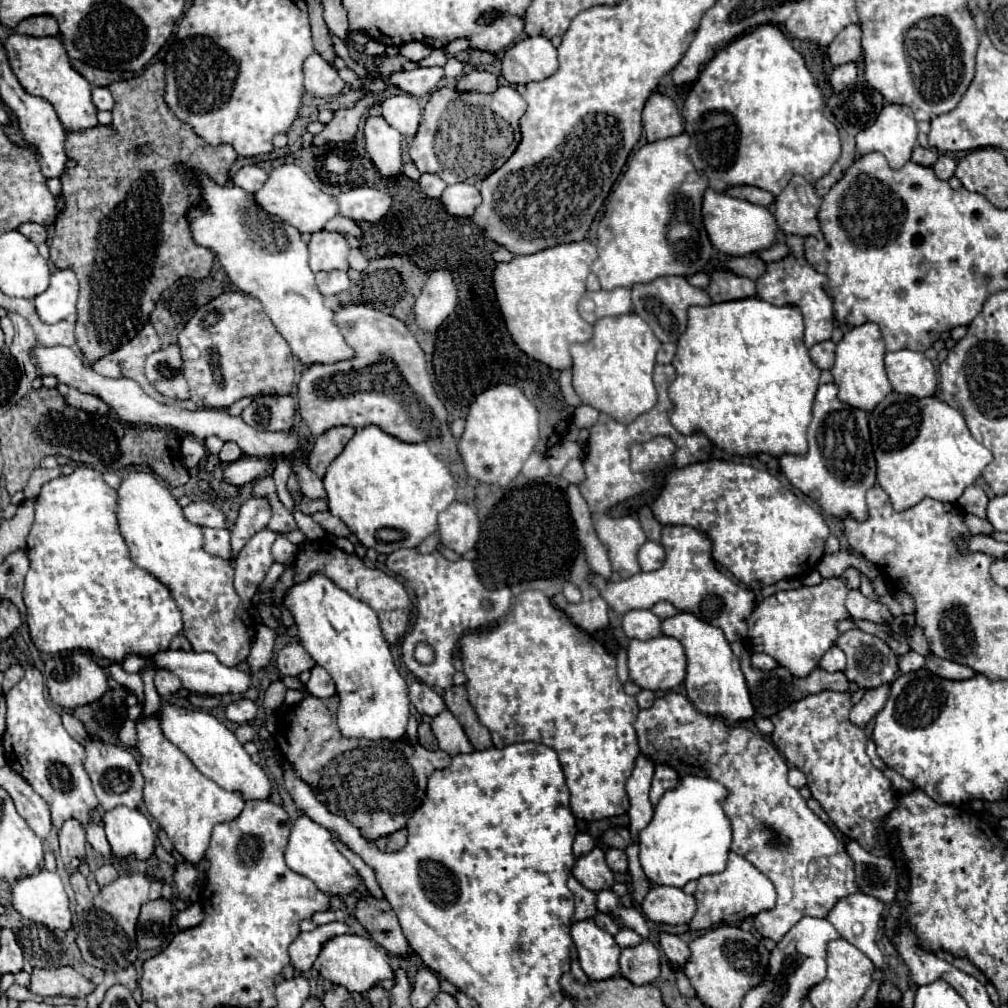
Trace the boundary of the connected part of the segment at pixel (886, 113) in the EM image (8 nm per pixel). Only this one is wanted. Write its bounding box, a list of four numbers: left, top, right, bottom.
[857,105,917,169]

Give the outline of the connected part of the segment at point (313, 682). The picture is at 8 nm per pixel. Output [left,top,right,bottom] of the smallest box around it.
[305,665,335,699]

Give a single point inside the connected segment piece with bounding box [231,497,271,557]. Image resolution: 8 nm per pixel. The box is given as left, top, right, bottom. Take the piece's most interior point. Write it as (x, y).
(254, 515)

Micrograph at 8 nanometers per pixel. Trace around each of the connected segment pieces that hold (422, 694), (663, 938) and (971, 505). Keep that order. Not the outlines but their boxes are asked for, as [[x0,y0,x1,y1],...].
[[409,681,445,717],[659,931,689,967],[957,485,989,519]]

